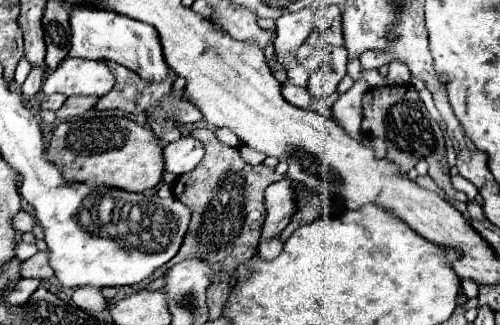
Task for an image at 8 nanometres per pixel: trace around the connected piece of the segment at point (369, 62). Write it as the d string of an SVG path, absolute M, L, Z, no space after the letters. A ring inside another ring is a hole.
M365 51L363 53L363 59L361 61L361 67L363 69L379 69L381 65L387 65L389 61L393 61L395 57L391 53L383 53L383 51Z

